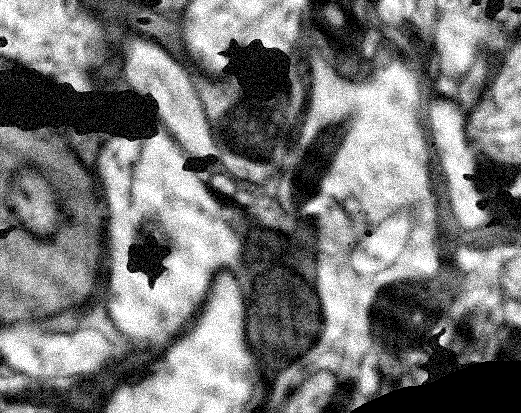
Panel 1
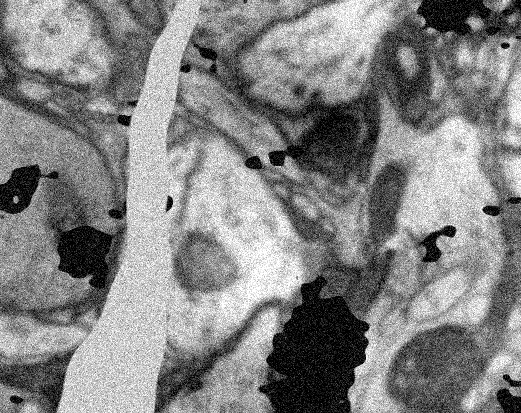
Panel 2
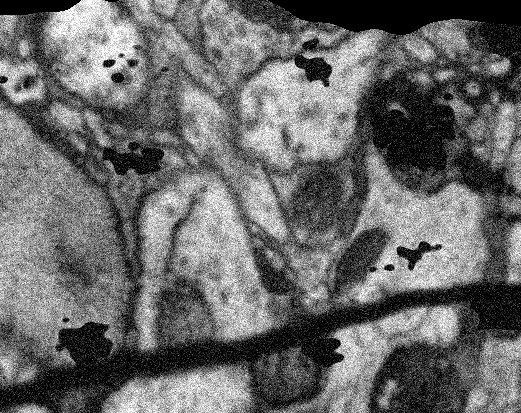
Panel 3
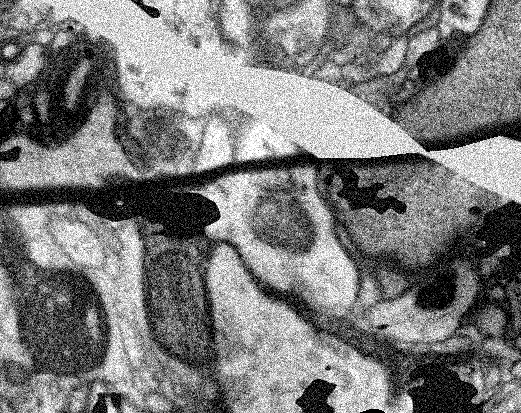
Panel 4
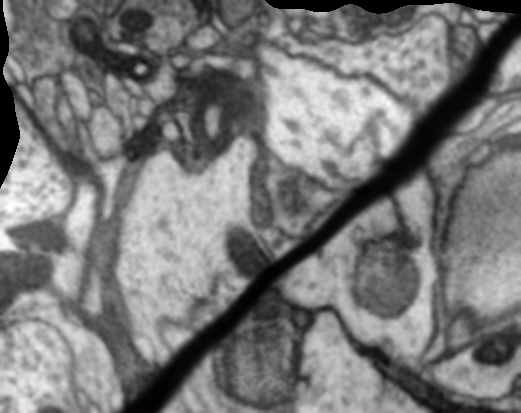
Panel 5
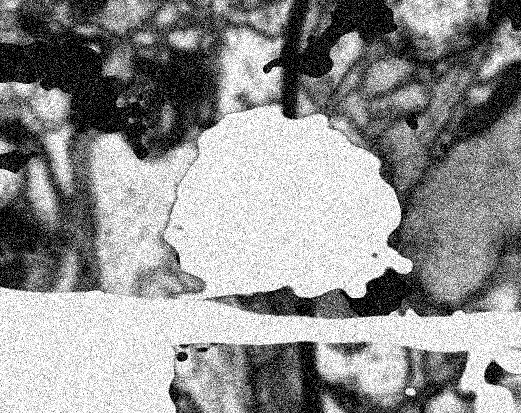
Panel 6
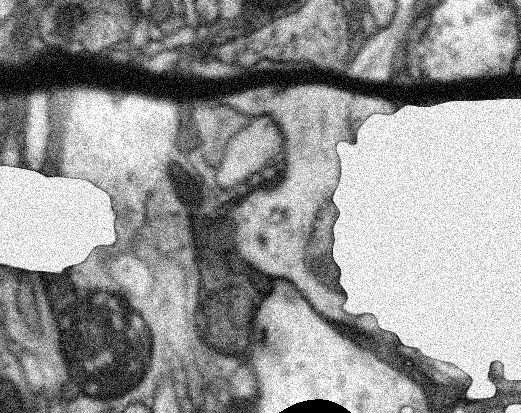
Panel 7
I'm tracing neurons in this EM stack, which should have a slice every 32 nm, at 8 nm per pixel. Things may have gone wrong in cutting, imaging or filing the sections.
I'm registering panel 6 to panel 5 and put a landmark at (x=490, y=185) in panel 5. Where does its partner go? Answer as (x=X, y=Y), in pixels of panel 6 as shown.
(x=448, y=179)

